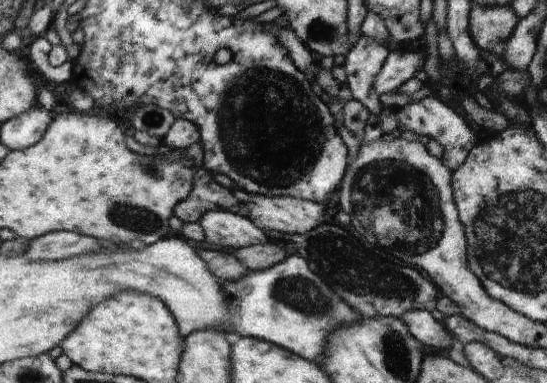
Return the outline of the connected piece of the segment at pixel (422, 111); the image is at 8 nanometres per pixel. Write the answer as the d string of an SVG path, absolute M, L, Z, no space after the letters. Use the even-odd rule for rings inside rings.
M430 95L419 101L410 101L395 112L402 132L414 131L420 136L426 135L444 148L441 161L451 172L466 161L466 157L478 142L477 133L470 129L470 126L456 111L444 104L442 95Z

